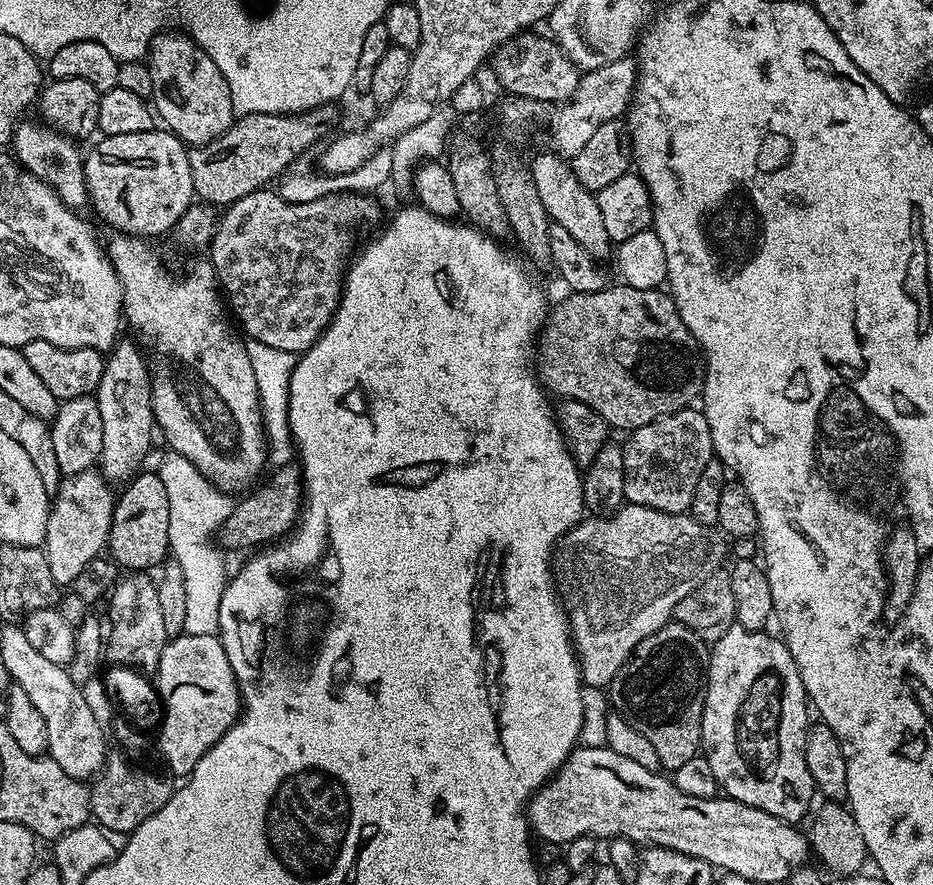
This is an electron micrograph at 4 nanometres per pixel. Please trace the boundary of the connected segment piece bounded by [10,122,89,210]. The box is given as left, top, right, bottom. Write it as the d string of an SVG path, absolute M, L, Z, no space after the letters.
M20 122L12 136L11 147L20 165L30 174L34 174L44 184L49 184L62 198L67 208L83 209L89 203L88 188L84 184L84 156L76 149L77 141L47 123L26 124Z

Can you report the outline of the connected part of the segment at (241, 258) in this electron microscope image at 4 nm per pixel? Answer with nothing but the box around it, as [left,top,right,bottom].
[210,190,380,354]

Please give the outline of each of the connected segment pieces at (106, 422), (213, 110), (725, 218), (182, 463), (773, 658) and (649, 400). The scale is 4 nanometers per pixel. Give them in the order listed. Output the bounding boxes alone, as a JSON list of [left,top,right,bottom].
[[95,339,156,481],[146,30,234,146],[700,184,764,276],[158,451,234,564],[700,626,814,825],[534,282,704,430]]

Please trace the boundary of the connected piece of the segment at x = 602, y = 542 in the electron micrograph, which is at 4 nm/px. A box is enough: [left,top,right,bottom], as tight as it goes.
[554,502,729,689]

